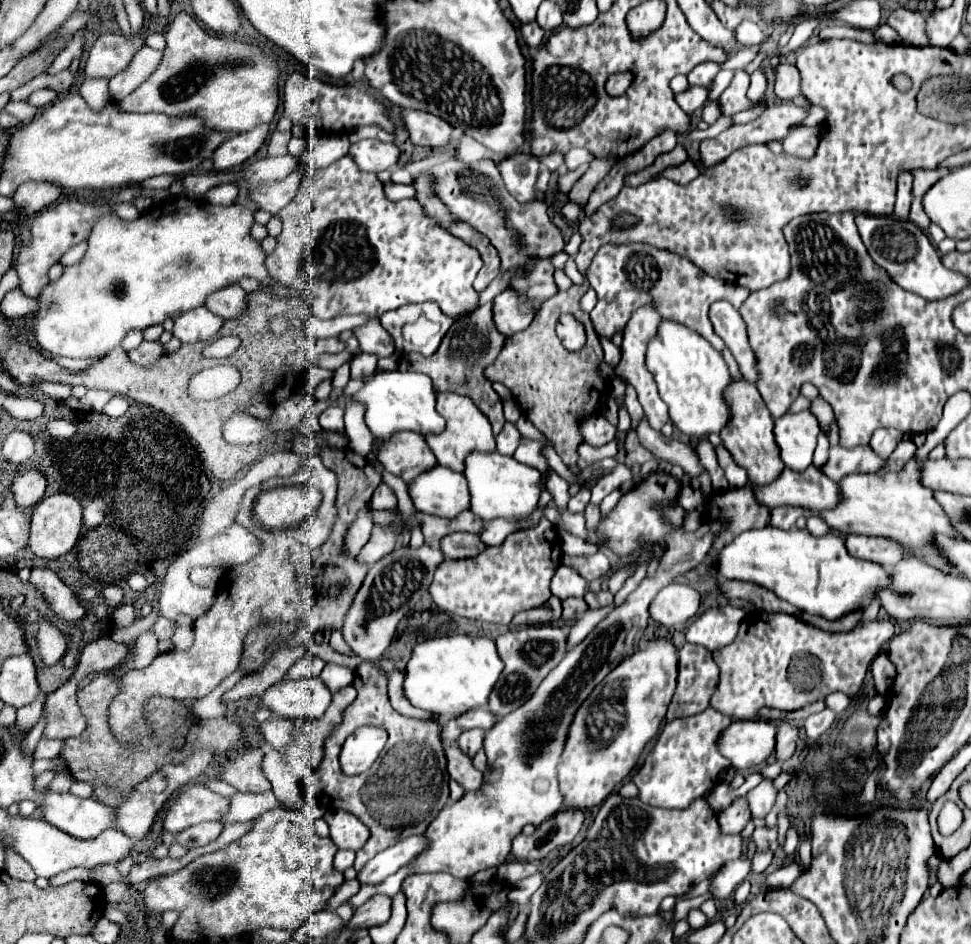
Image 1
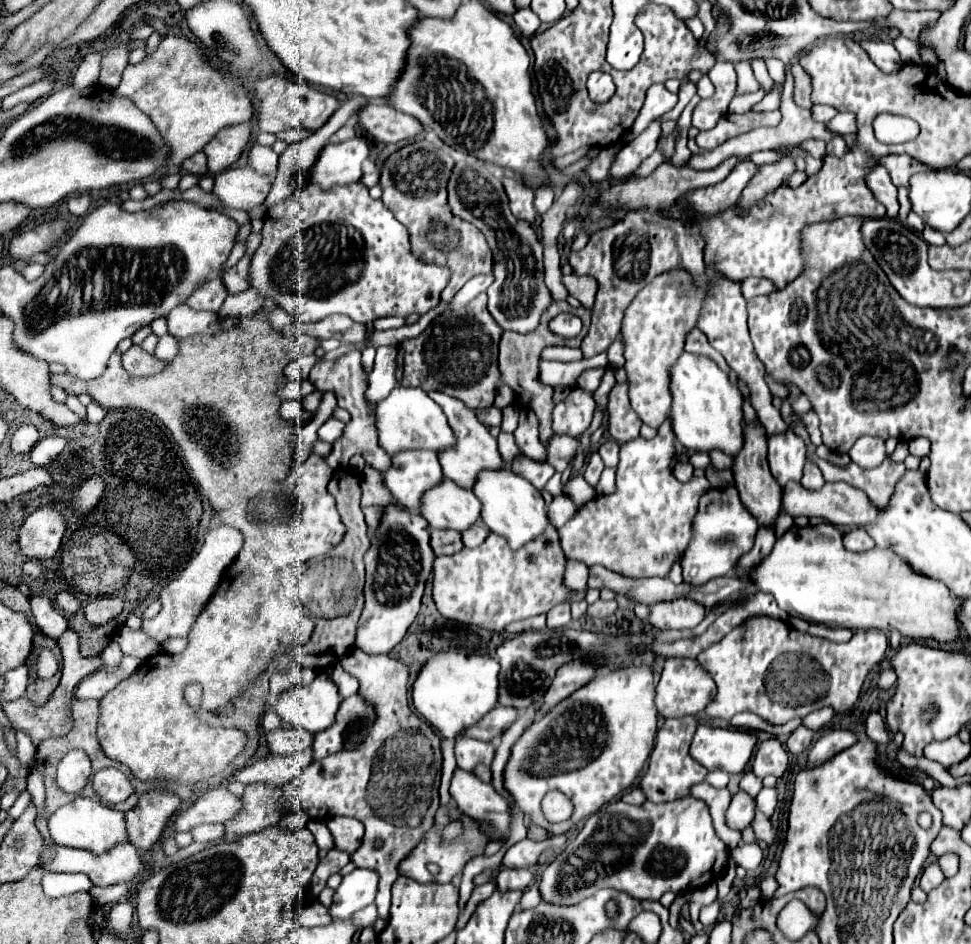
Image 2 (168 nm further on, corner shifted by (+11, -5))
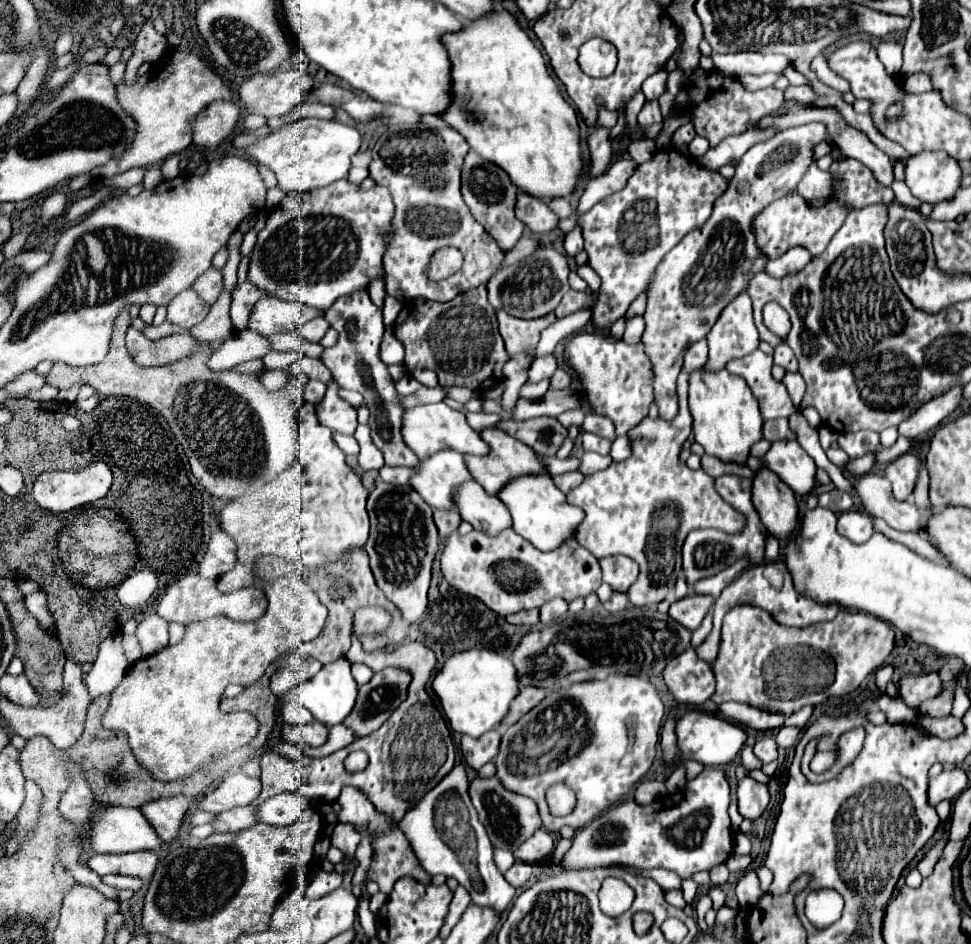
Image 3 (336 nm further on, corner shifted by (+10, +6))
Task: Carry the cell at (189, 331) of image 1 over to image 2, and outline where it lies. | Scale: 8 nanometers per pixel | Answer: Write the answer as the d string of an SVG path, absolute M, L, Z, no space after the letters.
M181 304L167 316L169 334L175 338L187 338L199 334L209 326L213 318L215 318L213 312L197 312L187 304Z

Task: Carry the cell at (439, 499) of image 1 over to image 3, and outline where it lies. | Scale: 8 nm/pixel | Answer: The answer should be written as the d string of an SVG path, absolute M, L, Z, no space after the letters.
M464 483L456 489L456 507L462 519L472 523L476 531L482 531L486 535L500 535L504 529L512 527L510 511L506 511L506 505L484 491L478 483Z

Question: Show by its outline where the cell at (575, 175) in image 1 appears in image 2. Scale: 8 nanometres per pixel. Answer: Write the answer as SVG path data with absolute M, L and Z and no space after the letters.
M621 142L615 144L615 146L603 148L601 154L585 168L585 172L587 172L587 176L589 176L591 182L598 183L608 178L609 166L611 166L611 162L613 162L613 158L615 158L615 154L617 154L619 148L621 148Z

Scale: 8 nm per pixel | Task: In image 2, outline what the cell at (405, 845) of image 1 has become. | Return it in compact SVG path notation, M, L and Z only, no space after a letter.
M355 868L351 874L347 874L333 894L333 906L331 916L333 918L349 918L353 912L369 906L375 900L377 890L377 874L375 870Z

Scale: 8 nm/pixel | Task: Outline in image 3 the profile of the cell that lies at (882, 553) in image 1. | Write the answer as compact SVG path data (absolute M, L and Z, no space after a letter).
M852 509L838 517L838 533L850 539L852 543L864 543L874 535L874 529L872 529L872 521L866 515Z

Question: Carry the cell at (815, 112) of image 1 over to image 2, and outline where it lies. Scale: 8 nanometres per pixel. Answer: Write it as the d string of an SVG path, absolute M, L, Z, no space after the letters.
M813 106L811 110L813 110L813 116L817 118L817 122L829 122L837 114L837 110L831 106Z

